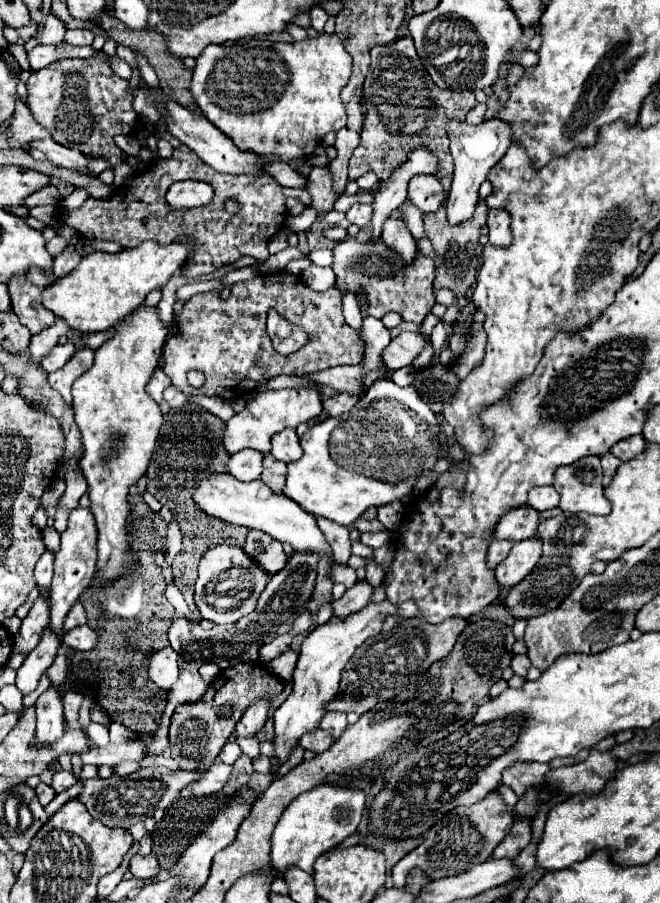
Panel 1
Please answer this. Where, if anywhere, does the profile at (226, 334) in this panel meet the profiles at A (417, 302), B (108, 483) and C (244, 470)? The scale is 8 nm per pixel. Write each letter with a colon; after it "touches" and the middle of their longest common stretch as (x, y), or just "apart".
A: touches (337, 289)
B: touches (163, 347)
C: apart

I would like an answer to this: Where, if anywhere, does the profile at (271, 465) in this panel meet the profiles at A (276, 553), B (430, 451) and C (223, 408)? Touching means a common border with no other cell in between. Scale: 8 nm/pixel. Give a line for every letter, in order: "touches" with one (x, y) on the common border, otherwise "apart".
A: apart
B: touches (285, 478)
C: apart

